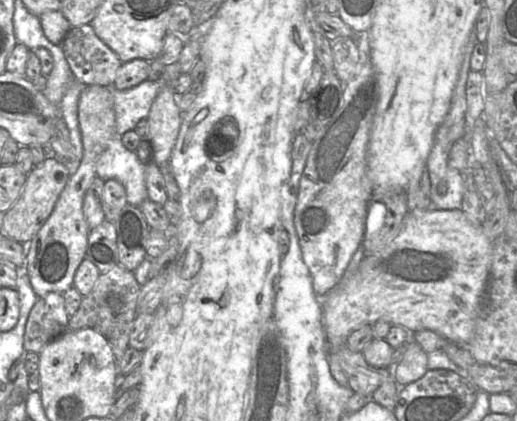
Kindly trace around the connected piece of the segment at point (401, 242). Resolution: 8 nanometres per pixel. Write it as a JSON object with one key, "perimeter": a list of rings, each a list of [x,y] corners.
{"perimeter":[[[430,207],[425,210],[414,210],[406,214],[401,226],[394,237],[386,244],[384,248],[377,253],[363,257],[358,268],[351,273],[345,271],[340,283],[336,288],[332,289],[325,297],[323,297],[322,314],[323,326],[326,334],[329,352],[330,371],[333,378],[342,386],[348,386],[348,377],[342,369],[340,363],[336,360],[334,352],[339,350],[347,343],[348,336],[356,329],[364,325],[373,325],[379,320],[387,321],[392,325],[398,325],[411,334],[420,330],[431,330],[440,334],[445,339],[455,340],[460,343],[467,344],[473,336],[475,324],[478,317],[479,307],[482,296],[484,294],[490,272],[494,244],[485,235],[481,224],[472,220],[462,209],[442,210],[436,207]]]}

